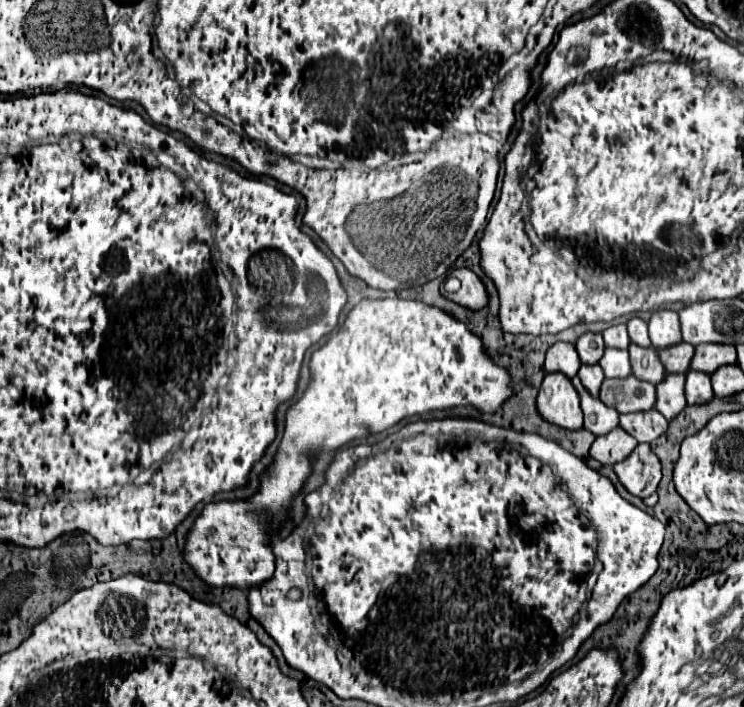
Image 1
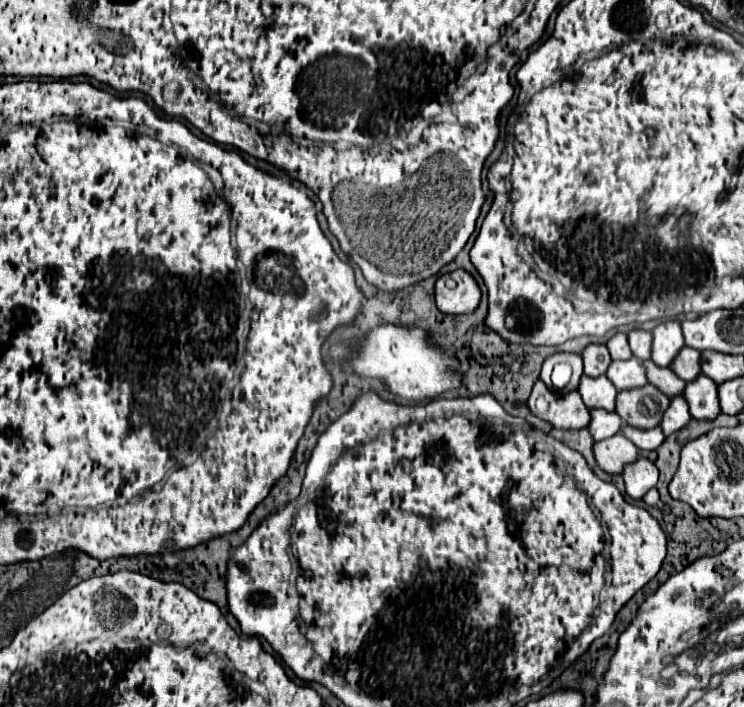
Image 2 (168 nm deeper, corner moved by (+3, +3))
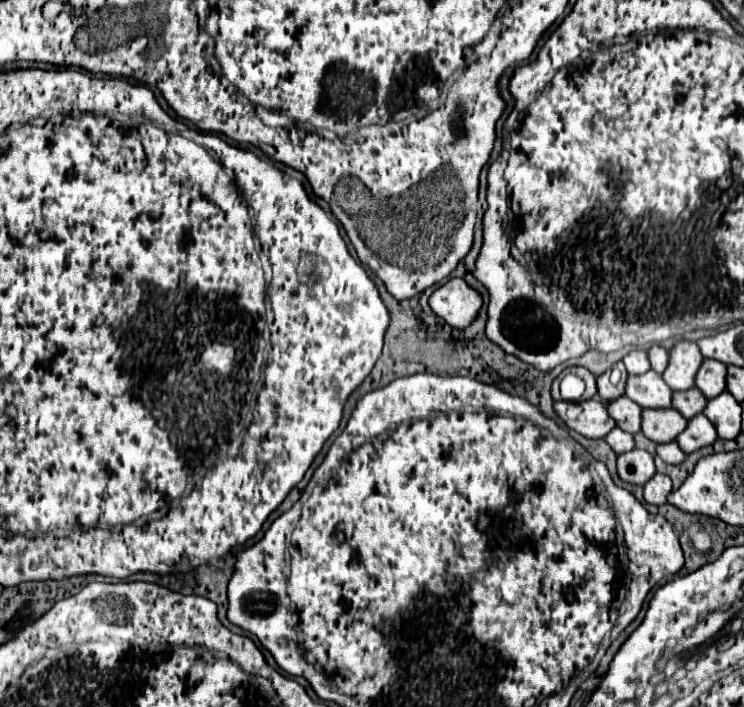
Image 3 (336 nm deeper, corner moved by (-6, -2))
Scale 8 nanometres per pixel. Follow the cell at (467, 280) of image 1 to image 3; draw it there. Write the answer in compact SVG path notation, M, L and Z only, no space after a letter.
M449 279L429 297L431 309L457 329L465 329L473 323L481 303L481 295L463 279Z

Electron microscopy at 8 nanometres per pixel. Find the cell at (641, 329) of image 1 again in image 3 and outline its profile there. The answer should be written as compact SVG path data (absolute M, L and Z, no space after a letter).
M653 345L649 349L649 361L651 361L651 369L661 375L665 371L665 367L669 365L669 355L661 345Z

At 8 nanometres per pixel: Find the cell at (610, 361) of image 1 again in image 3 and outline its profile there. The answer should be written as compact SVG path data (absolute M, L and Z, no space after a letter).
M647 371L643 375L629 375L625 395L643 409L669 409L673 391L661 375Z

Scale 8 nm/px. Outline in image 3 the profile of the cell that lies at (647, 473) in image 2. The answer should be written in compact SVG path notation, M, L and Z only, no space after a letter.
M655 475L649 483L645 483L645 501L651 505L667 503L667 495L671 493L673 485L667 475Z

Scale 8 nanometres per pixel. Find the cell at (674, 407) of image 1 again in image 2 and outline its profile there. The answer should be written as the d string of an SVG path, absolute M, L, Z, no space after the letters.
M680 394L680 398L672 398L672 400L670 400L670 406L668 406L668 410L664 412L664 418L662 418L660 426L662 426L664 434L670 436L672 432L684 428L690 418L692 418L692 416L690 416L690 412L688 412L688 402L686 402L686 398Z

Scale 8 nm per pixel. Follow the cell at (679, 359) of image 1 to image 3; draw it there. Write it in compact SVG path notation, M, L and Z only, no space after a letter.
M705 359L699 373L697 373L695 383L707 399L713 399L713 397L721 395L727 389L725 377L727 377L727 365L717 363L713 359Z

